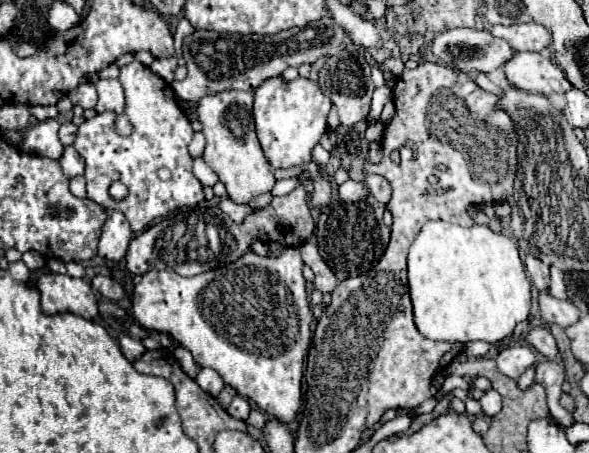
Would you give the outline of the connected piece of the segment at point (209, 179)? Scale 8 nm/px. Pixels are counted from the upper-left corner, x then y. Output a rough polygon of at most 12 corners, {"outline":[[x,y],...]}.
{"outline":[[195,158],[193,174],[203,186],[213,186],[217,174],[201,160]]}

